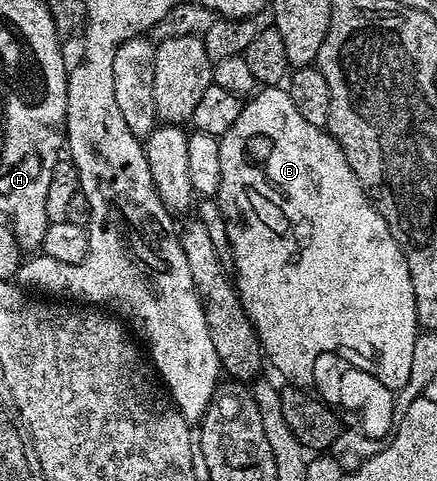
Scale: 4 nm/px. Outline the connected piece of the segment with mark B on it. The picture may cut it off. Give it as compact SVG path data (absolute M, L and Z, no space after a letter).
M264 87L251 99L244 101L242 115L238 115L234 127L230 127L230 131L226 131L220 138L220 159L222 175L218 200L222 215L226 219L226 231L230 235L234 284L240 295L240 305L254 327L267 364L272 364L285 377L285 382L304 387L311 382L312 368L318 355L334 352L349 366L369 372L393 391L403 390L410 379L410 367L414 363L414 343L418 336L414 283L410 279L404 253L398 247L394 235L390 235L390 227L386 227L384 217L378 215L378 211L368 200L354 171L350 171L350 163L346 163L346 155L342 155L340 144L333 139L331 133L306 123L306 119L298 115L298 107L292 105L287 88Z

